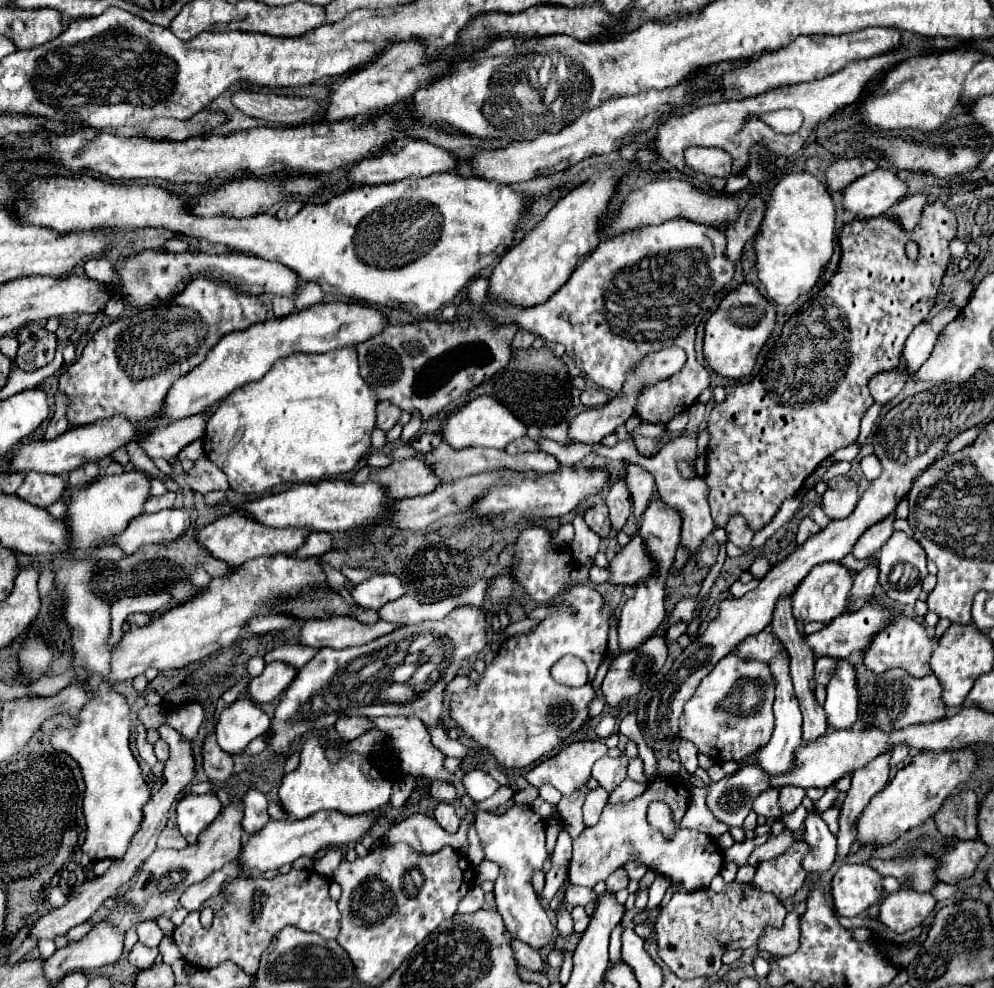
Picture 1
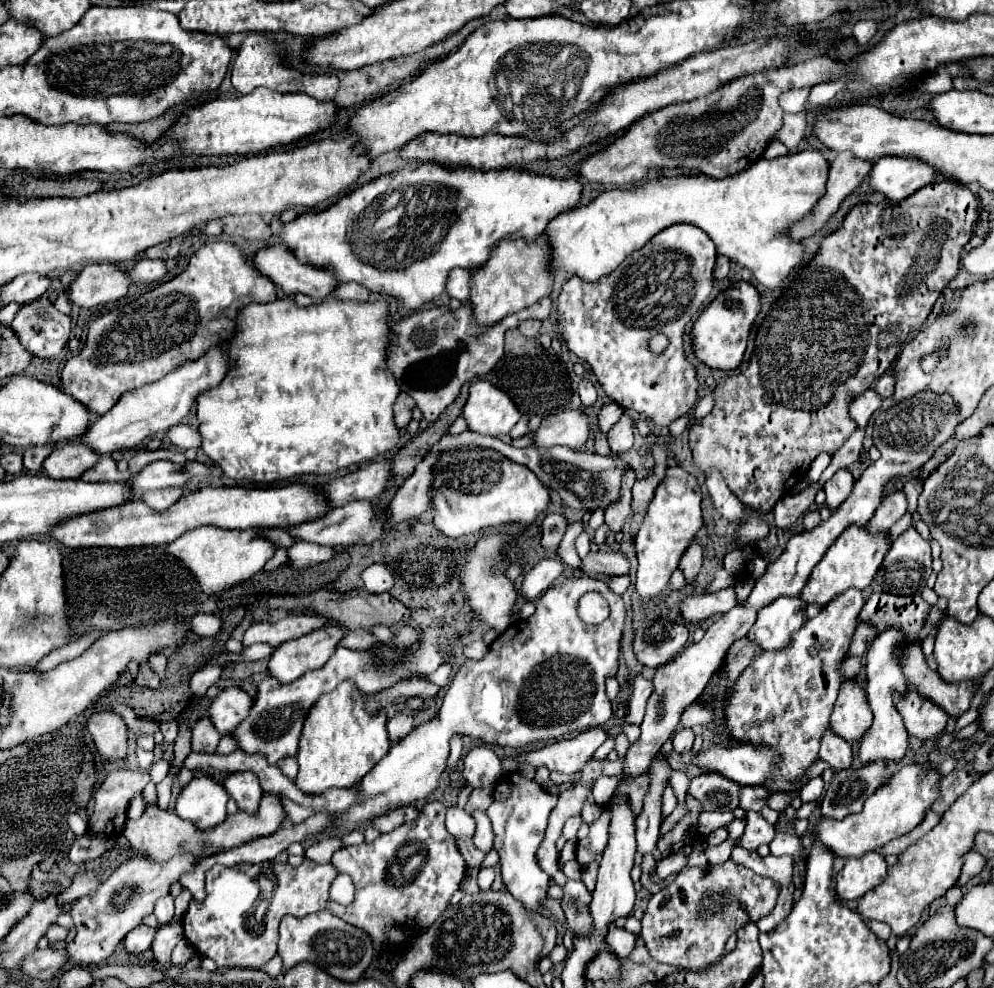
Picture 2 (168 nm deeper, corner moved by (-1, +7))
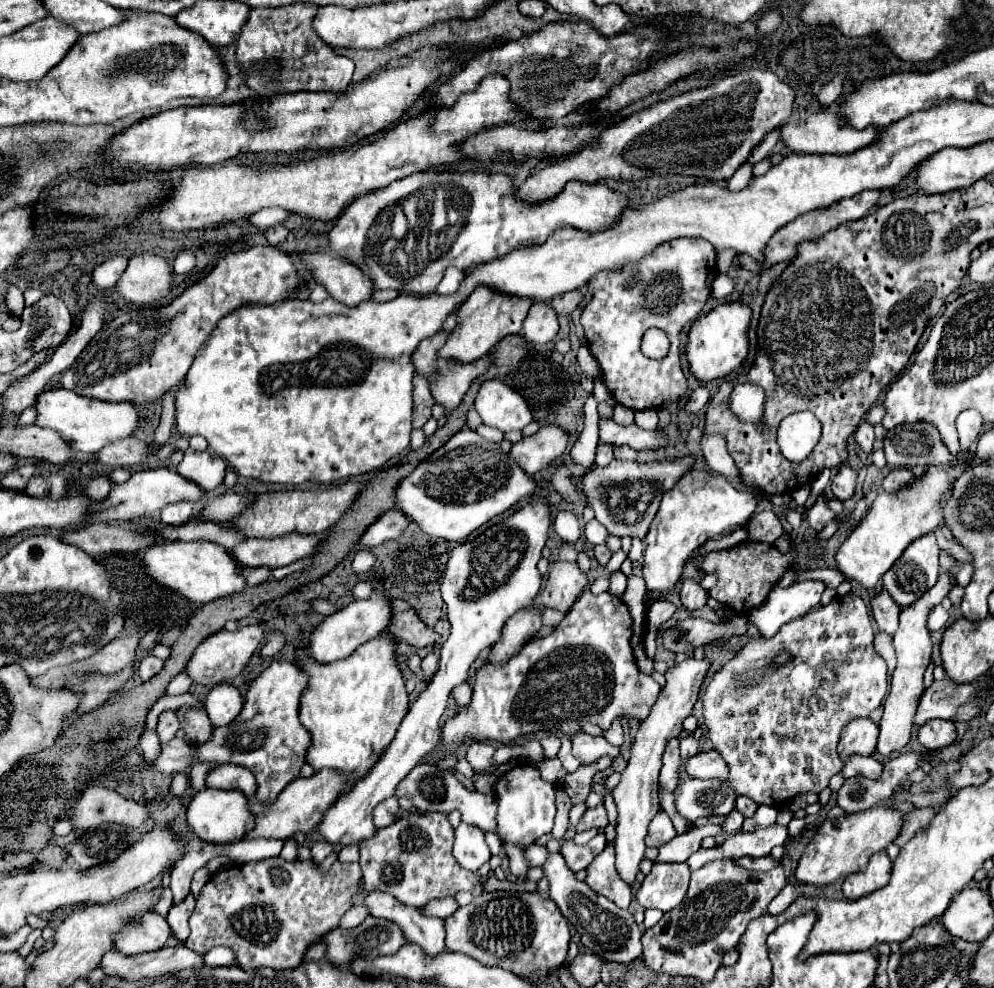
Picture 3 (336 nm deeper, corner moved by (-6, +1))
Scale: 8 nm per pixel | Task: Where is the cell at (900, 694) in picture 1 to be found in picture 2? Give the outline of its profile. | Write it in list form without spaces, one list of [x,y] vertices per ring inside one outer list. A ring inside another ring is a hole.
[[[910,689],[902,699],[898,699],[898,711],[904,719],[906,731],[922,741],[936,739],[944,733],[948,715],[938,705],[922,699],[914,689]]]

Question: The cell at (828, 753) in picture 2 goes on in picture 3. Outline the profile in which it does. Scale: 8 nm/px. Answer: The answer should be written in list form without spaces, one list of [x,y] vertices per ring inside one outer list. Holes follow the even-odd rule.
[[[849,757],[843,761],[843,769],[841,769],[841,775],[843,777],[857,777],[857,775],[863,775],[863,777],[879,777],[881,775],[881,763],[875,761],[873,757]]]

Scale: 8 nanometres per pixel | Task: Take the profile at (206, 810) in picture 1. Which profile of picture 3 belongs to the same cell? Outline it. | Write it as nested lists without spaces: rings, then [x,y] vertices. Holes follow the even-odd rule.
[[[203,789],[193,795],[189,807],[187,807],[187,823],[193,829],[193,833],[211,843],[233,843],[243,837],[245,831],[253,827],[253,815],[247,807],[247,797],[241,791],[221,791],[221,789]]]

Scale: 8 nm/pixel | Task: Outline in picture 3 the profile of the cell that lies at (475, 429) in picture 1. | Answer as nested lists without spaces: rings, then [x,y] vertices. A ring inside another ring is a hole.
[[[495,379],[485,381],[481,385],[481,389],[479,389],[477,397],[475,397],[475,409],[477,409],[477,413],[479,413],[479,417],[483,419],[485,425],[495,427],[495,429],[499,429],[503,433],[509,433],[513,429],[521,431],[525,425],[529,425],[533,421],[533,415],[529,411],[529,405],[525,403],[525,399],[519,393],[515,393],[511,387],[507,387],[505,383],[495,381]]]

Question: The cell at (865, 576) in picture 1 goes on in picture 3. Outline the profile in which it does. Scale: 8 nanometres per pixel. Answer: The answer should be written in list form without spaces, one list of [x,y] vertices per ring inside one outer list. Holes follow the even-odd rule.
[[[837,595],[829,605],[813,609],[811,613],[807,613],[807,617],[789,621],[787,625],[783,625],[779,629],[779,633],[765,641],[761,637],[749,641],[737,655],[735,659],[731,659],[727,665],[723,665],[721,671],[717,671],[705,691],[705,699],[703,699],[703,715],[705,715],[705,725],[709,727],[709,739],[713,743],[713,747],[723,755],[723,759],[729,765],[729,783],[731,787],[739,793],[739,795],[747,795],[751,797],[757,805],[771,805],[771,807],[779,807],[783,805],[787,799],[793,799],[801,793],[819,793],[821,789],[825,789],[829,785],[829,779],[841,771],[841,757],[837,755],[837,741],[839,741],[839,733],[841,729],[847,725],[849,719],[853,717],[867,717],[873,709],[877,709],[883,701],[883,697],[887,695],[887,665],[885,661],[875,653],[873,649],[873,639],[875,639],[875,629],[873,629],[873,621],[869,615],[869,609],[865,605],[865,601],[861,597],[855,595]]]

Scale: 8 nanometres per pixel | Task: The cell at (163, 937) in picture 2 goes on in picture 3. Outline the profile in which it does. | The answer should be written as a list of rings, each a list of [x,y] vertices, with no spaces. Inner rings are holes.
[[[189,895],[181,905],[173,905],[169,915],[167,915],[167,921],[171,925],[171,931],[173,931],[173,937],[183,945],[187,935],[189,935],[189,917],[193,913],[193,907],[195,907],[195,899]]]

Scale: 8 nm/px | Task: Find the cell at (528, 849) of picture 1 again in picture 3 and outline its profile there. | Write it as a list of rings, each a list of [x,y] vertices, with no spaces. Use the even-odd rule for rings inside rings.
[[[519,765],[499,777],[495,793],[497,793],[497,805],[499,805],[499,809],[497,809],[497,835],[503,843],[503,851],[509,859],[509,869],[517,879],[527,881],[529,865],[525,859],[525,849],[529,845],[533,845],[541,835],[551,833],[551,829],[553,829],[555,787],[551,783],[543,781],[535,767]]]

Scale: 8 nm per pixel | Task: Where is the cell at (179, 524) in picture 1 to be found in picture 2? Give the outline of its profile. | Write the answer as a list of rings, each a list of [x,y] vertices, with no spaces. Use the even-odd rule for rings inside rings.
[[[300,483],[286,487],[254,489],[254,487],[202,487],[194,493],[184,495],[166,511],[154,511],[142,499],[134,503],[124,503],[122,507],[112,507],[106,511],[96,511],[90,515],[80,515],[70,521],[60,523],[52,531],[52,539],[64,543],[66,547],[154,547],[166,545],[184,535],[190,529],[202,525],[214,525],[222,529],[254,529],[254,527],[290,527],[320,515],[326,515],[326,503],[316,489]]]

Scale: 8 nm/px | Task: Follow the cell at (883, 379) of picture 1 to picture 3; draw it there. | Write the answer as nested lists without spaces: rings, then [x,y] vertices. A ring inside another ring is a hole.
[[[861,421],[859,423],[859,429],[857,429],[857,433],[855,433],[855,441],[859,443],[859,447],[863,449],[863,451],[871,451],[871,447],[873,447],[873,441],[875,441],[875,435],[873,435],[873,425],[869,423],[869,421]]]

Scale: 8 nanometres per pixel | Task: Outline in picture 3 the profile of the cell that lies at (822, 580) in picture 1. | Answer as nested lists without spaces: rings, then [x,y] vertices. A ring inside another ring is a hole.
[[[929,465],[929,471],[923,481],[913,483],[911,487],[899,491],[899,495],[881,493],[865,519],[853,529],[847,541],[839,547],[835,555],[837,571],[845,577],[845,581],[857,581],[865,589],[875,589],[879,579],[891,569],[891,565],[901,557],[907,545],[925,533],[931,533],[935,527],[943,523],[939,501],[947,499],[955,479],[967,469],[967,465],[951,467],[951,465]]]

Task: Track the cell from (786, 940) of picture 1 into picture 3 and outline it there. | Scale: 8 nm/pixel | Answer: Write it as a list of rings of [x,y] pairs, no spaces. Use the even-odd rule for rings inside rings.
[[[769,855],[767,857],[741,857],[741,859],[735,859],[735,863],[753,871],[767,871],[767,869],[775,869],[775,865],[781,865]]]

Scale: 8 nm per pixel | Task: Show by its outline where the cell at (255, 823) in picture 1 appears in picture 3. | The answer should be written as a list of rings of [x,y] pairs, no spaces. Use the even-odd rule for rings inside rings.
[[[223,763],[219,767],[215,767],[209,777],[207,777],[207,787],[215,787],[215,789],[237,789],[241,791],[245,797],[253,797],[255,795],[255,775],[249,769],[243,769],[239,765],[231,765],[231,763]]]

